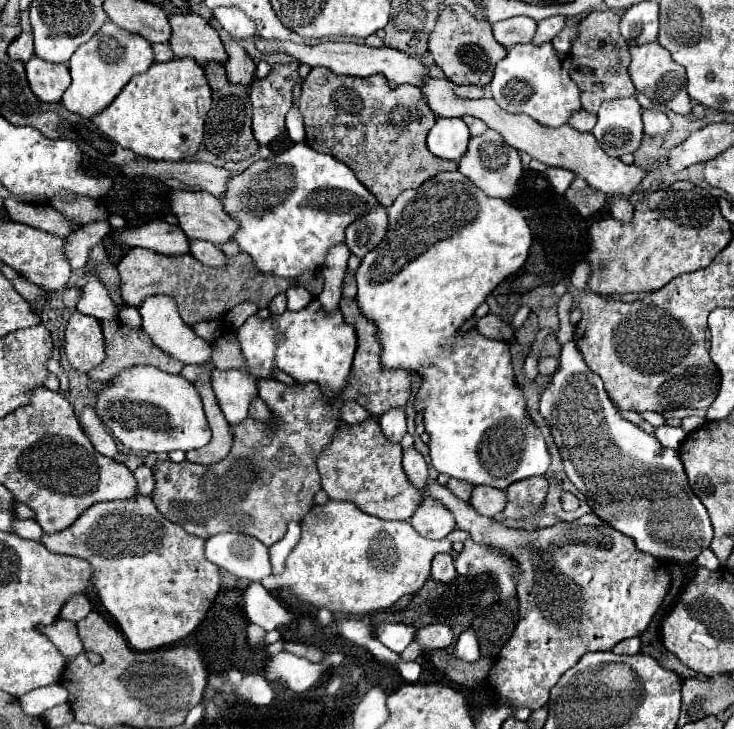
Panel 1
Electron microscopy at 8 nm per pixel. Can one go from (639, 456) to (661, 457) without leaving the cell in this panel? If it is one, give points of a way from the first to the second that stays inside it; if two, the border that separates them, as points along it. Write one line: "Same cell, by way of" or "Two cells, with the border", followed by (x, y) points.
Same cell, by way of (656, 461)

